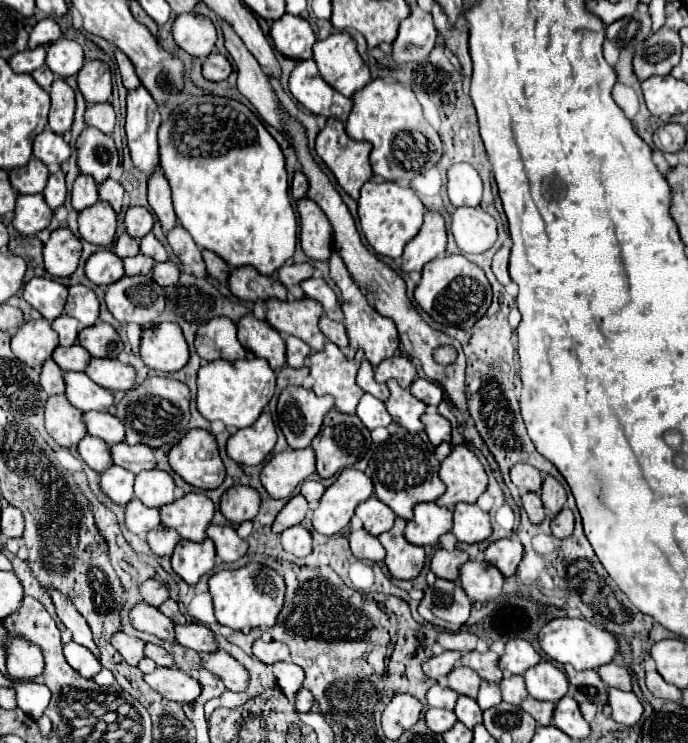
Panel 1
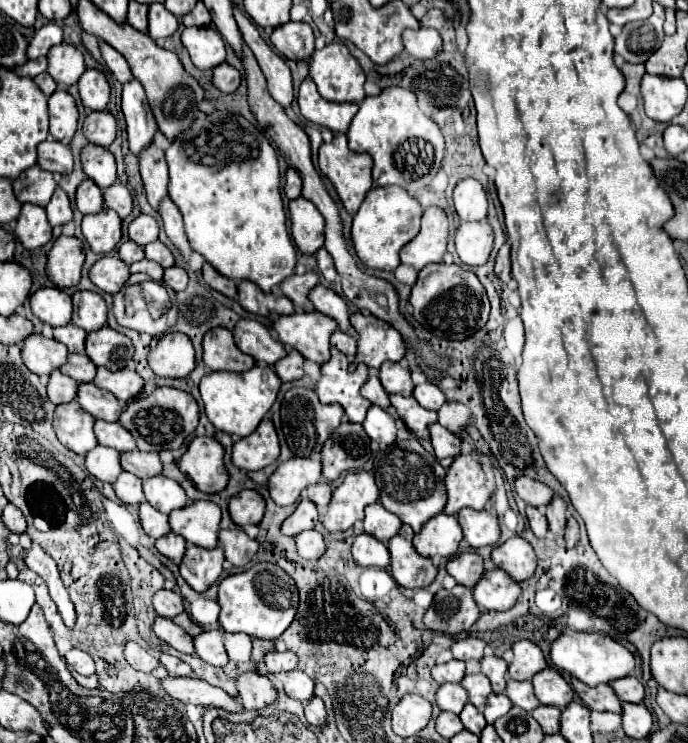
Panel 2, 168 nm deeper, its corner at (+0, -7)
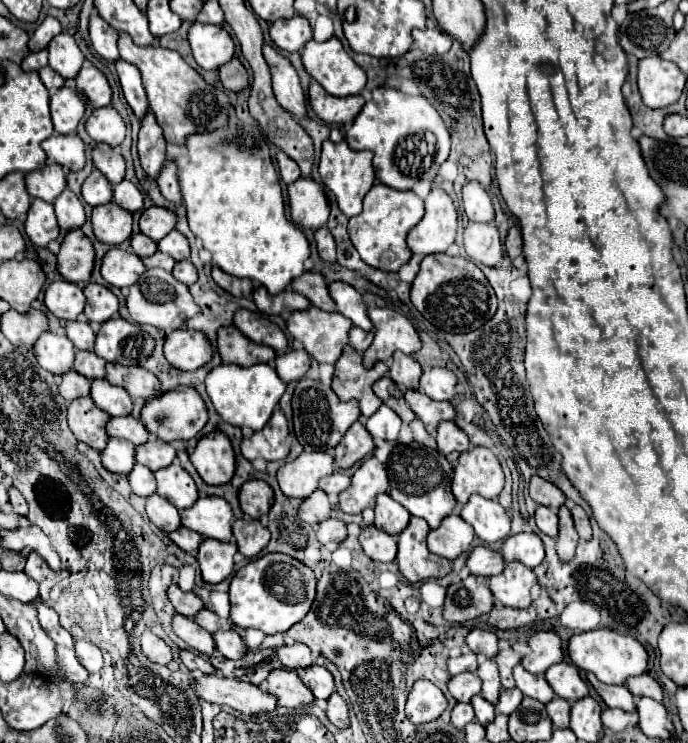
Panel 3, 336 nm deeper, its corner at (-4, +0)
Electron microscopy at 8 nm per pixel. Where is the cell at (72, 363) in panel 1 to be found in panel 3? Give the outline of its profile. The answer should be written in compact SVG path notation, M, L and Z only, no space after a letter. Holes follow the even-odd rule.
M92 350L86 352L76 352L76 360L74 360L74 370L80 372L82 376L86 376L88 380L96 380L96 378L104 378L104 366L106 360L102 360L100 356L96 356Z

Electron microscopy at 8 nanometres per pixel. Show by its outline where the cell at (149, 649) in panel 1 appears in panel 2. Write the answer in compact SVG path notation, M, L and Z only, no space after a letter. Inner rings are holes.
M168 653L160 655L160 663L168 669L170 675L194 675L192 669L190 669L190 665L186 665L184 661L180 661L178 657L172 657Z

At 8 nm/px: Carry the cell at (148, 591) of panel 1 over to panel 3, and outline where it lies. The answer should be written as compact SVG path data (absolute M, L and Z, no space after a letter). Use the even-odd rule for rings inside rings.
M176 584L170 586L166 594L168 594L168 600L172 602L174 610L176 610L178 614L182 614L182 616L192 618L200 608L204 608L202 600L200 600L194 592L182 592Z

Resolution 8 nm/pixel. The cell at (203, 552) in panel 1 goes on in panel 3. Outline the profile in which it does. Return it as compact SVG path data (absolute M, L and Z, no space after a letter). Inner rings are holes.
M204 538L196 554L202 580L208 584L218 584L224 578L228 578L234 568L232 562L234 554L236 554L236 542L218 542Z

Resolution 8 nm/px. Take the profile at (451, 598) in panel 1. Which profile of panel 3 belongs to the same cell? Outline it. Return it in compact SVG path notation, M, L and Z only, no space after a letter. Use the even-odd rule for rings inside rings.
M468 576L458 584L450 584L444 602L444 618L448 622L466 622L476 616L488 614L494 608L490 588L486 586L486 578Z

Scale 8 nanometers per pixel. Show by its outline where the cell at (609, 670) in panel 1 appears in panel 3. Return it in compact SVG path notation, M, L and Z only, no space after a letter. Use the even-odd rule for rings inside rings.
M646 672L640 674L640 676L632 676L632 678L628 678L628 680L626 680L626 688L628 688L636 698L640 698L640 696L648 696L648 698L658 700L658 702L662 702L662 698L664 698L662 686L660 686L654 678L650 678Z

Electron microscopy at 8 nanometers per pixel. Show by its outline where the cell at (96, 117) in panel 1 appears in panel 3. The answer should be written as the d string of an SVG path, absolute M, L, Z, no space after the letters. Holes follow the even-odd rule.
M106 106L96 108L90 114L90 118L86 120L86 132L94 142L106 142L110 146L118 146L124 140L126 126L120 114L112 106Z

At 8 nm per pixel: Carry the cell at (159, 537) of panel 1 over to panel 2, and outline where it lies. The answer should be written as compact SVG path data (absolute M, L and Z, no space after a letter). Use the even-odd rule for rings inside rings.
M168 533L168 535L160 537L160 539L156 539L156 549L162 555L170 557L174 563L180 563L184 553L186 553L186 539L176 535L176 533Z

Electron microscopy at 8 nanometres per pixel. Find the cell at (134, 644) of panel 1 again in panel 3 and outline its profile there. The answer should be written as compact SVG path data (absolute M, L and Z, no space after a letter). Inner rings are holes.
M146 630L140 636L140 646L142 646L142 652L146 654L146 658L156 664L168 664L172 660L172 652L170 652L168 644L164 640L160 640L158 636L154 636L150 630Z

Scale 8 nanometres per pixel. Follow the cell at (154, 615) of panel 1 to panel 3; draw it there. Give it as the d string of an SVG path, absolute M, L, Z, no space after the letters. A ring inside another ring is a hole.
M174 614L172 630L174 630L176 636L180 636L196 652L208 654L208 656L214 652L214 640L212 640L210 632L200 628L194 620L190 620L186 616L180 616L180 614Z

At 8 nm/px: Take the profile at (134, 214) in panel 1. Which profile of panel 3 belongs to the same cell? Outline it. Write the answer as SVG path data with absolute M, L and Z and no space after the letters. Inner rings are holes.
M150 206L140 216L140 232L152 238L154 242L162 240L174 228L174 224L176 224L174 212L160 206Z

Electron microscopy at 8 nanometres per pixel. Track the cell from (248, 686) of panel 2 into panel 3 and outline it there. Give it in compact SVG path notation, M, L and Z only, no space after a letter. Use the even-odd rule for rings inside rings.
M286 668L272 670L266 678L264 690L278 698L278 706L286 706L286 708L296 708L314 700L310 690L300 682L298 674Z

